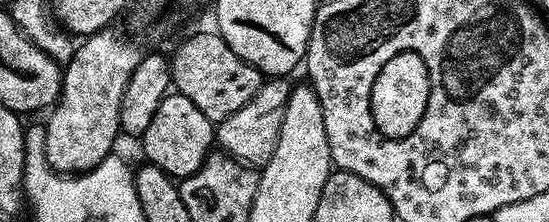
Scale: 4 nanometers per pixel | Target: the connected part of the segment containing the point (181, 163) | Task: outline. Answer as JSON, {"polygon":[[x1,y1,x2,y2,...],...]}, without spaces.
{"polygon":[[170,93,163,97,163,101,159,101,159,109,155,109,155,117,151,117,151,125,147,125,147,129,140,135,139,143,152,166,180,181,198,171,214,150,215,123,199,109,195,109,187,97]]}

